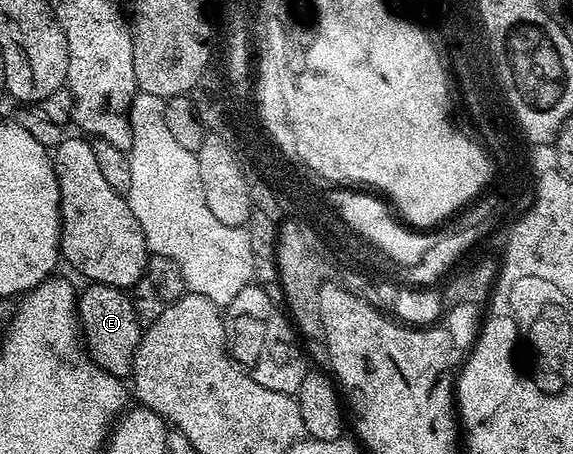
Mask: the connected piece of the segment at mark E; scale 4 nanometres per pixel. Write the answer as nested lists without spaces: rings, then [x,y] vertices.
[[[89,282],[87,286],[78,295],[80,330],[86,350],[106,373],[127,376],[142,334],[142,320],[137,314],[133,296],[127,290],[105,283]]]

